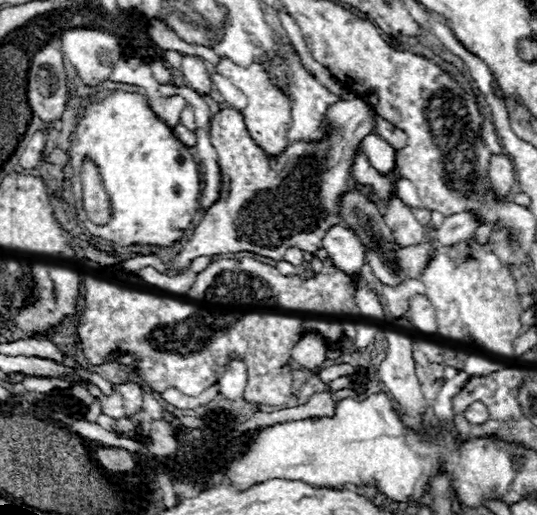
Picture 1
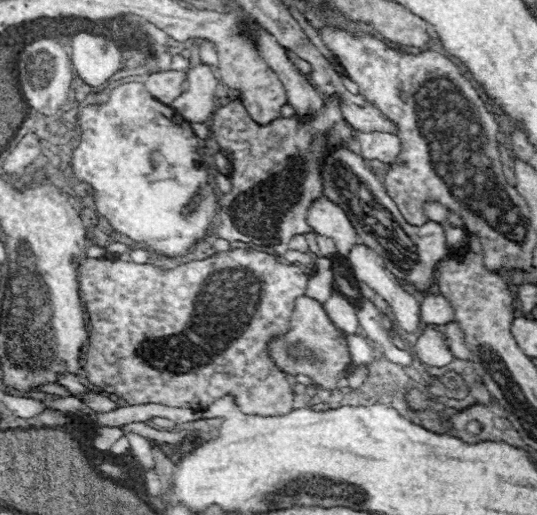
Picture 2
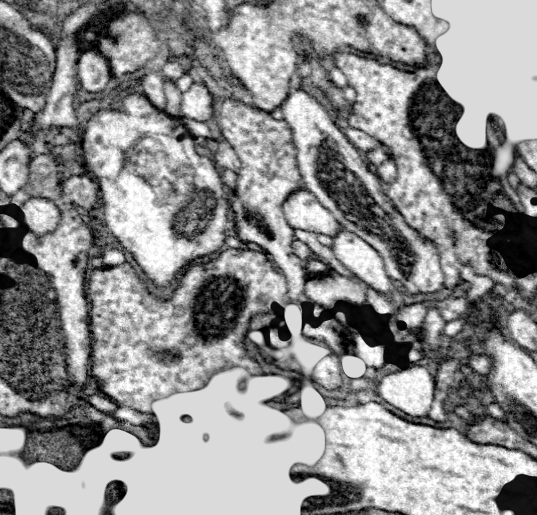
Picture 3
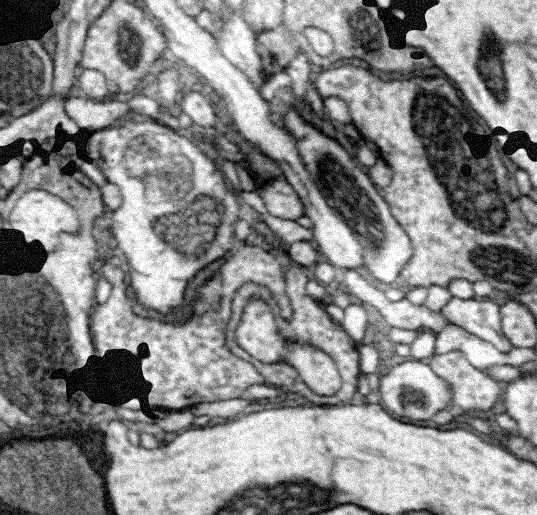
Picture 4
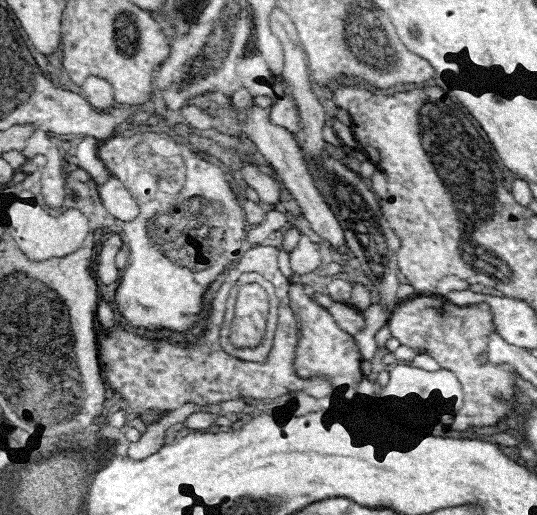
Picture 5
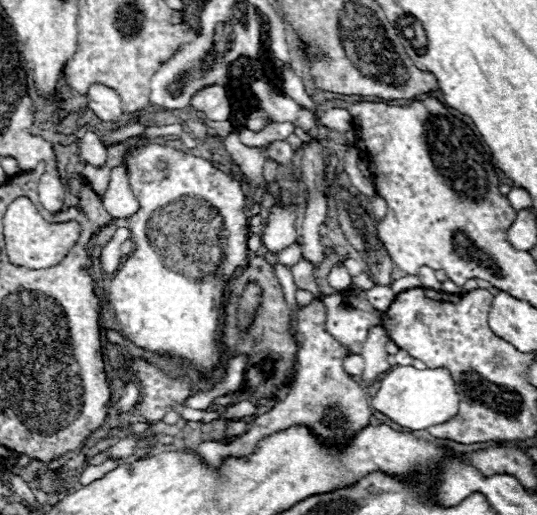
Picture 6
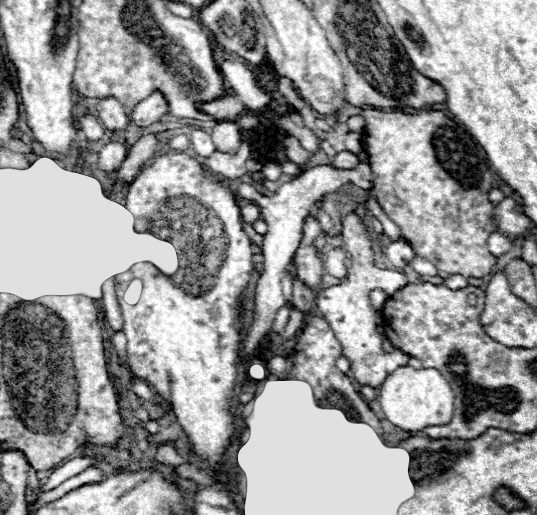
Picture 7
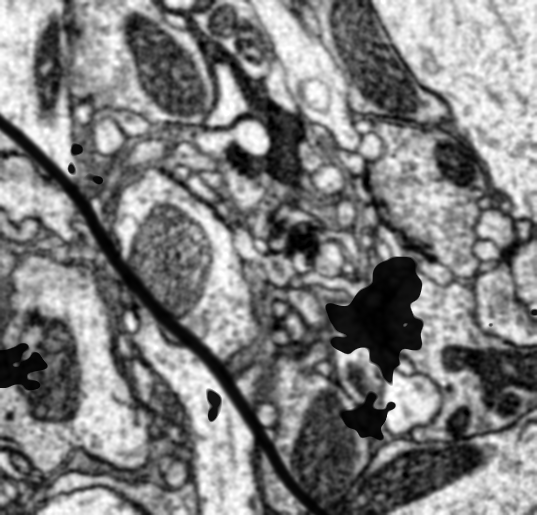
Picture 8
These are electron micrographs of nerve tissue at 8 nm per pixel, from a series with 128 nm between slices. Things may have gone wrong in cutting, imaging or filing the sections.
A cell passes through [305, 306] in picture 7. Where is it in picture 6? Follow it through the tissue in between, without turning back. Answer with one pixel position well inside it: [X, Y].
[304, 273]

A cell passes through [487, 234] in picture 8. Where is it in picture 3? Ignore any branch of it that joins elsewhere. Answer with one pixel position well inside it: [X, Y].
[528, 177]

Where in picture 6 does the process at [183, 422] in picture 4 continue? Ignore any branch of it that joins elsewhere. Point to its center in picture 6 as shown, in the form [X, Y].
[244, 409]

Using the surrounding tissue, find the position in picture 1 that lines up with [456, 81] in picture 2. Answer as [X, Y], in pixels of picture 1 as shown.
[454, 91]

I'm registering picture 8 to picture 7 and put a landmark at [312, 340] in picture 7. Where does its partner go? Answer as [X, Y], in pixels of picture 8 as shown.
[304, 347]

